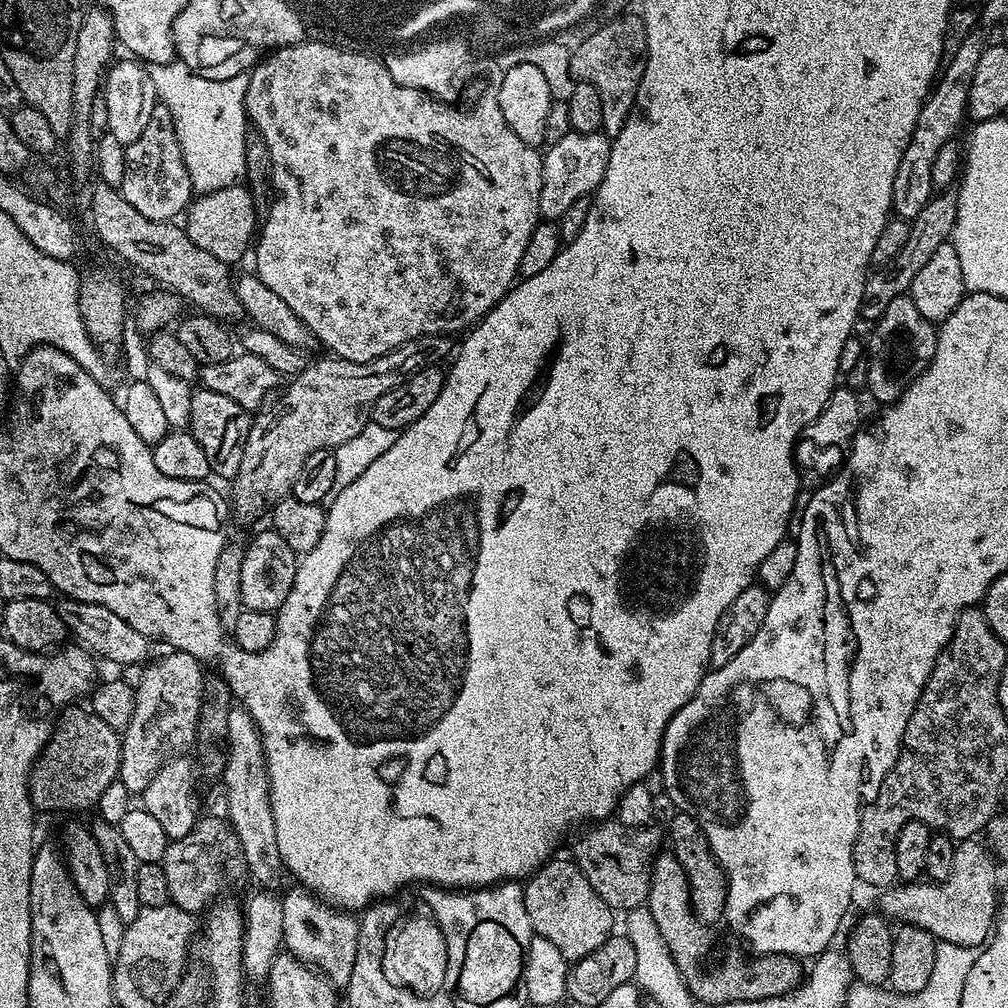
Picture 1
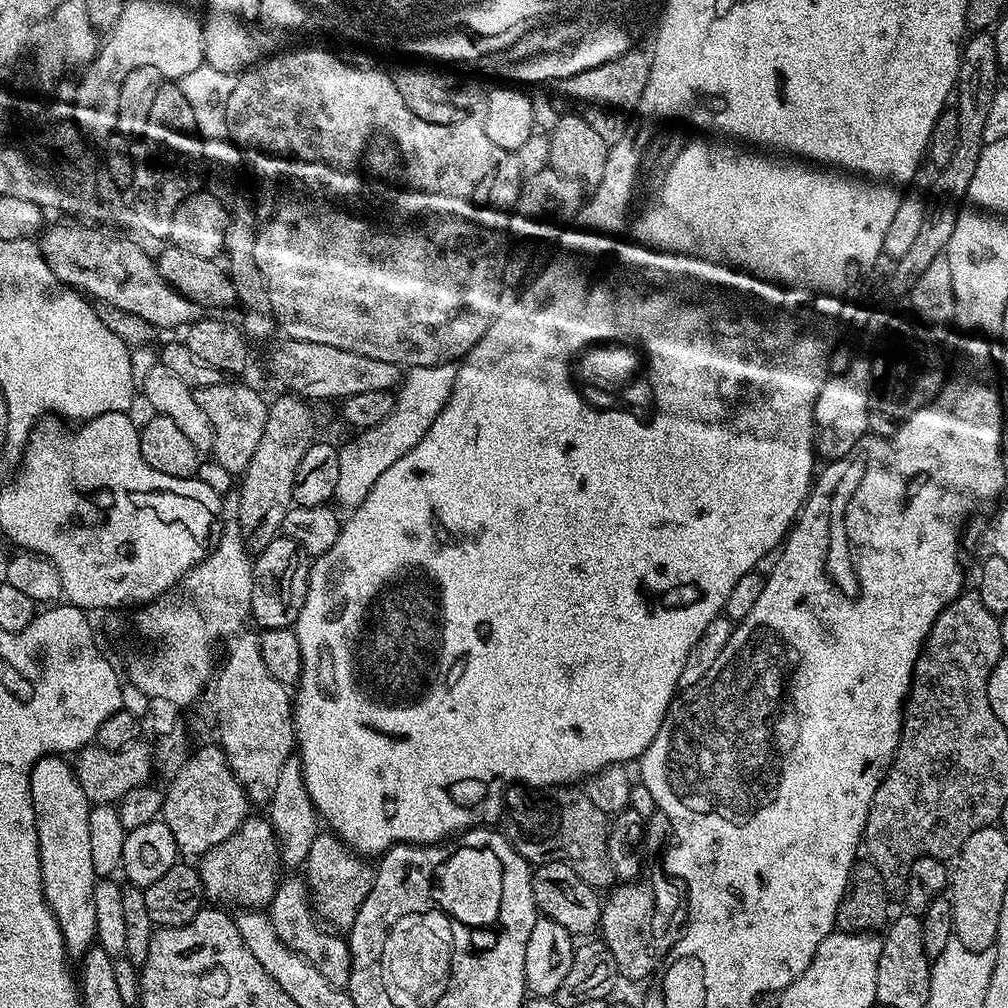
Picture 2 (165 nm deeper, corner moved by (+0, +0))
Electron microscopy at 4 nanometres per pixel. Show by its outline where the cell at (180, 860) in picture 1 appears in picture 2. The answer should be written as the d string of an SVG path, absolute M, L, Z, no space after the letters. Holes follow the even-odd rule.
M249 815L242 826L238 826L238 830L226 838L226 842L214 846L206 855L199 857L198 871L205 897L209 901L220 906L237 904L235 907L240 910L267 909L274 898L278 877L282 872L280 843L276 841L272 823L263 815Z

